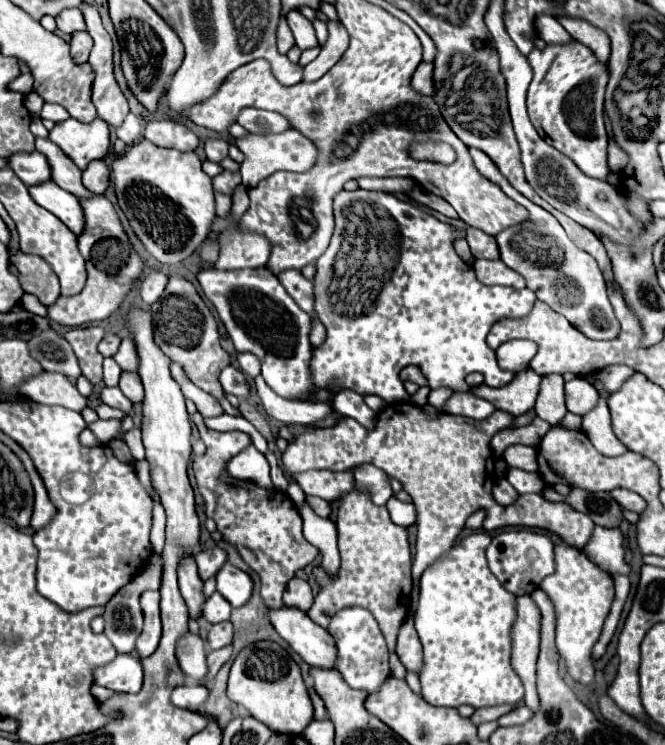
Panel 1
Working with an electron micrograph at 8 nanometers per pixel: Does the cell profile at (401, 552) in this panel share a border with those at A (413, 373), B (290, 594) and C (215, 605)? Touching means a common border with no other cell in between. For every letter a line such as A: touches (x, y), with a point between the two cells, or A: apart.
A: apart
B: touches (311, 604)
C: apart

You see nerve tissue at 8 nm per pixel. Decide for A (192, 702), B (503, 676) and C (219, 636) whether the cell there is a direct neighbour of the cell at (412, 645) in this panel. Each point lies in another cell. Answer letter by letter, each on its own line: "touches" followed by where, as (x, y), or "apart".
A: apart
B: touches (419, 641)
C: apart

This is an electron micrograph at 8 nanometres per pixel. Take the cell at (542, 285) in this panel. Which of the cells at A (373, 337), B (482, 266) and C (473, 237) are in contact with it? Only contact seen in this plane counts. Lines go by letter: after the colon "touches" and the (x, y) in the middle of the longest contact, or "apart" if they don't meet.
A: touches (532, 291)
B: touches (514, 270)
C: touches (497, 247)

